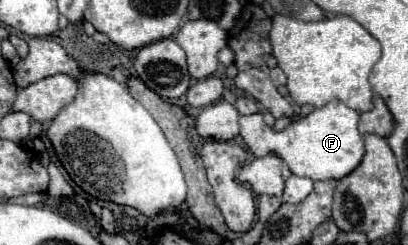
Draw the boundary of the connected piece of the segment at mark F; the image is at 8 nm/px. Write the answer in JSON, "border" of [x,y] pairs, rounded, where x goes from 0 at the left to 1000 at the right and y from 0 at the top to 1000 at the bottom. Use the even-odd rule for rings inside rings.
{"border":[[[811,412],[787,445],[772,445],[752,478],[738,478],[708,510],[694,543],[669,543],[659,510],[650,510],[640,461],[586,478],[591,559],[610,592],[625,641],[645,641],[659,616],[674,616],[699,649],[718,714],[757,722],[767,739],[806,739],[850,722],[890,649],[895,592],[890,551],[875,527],[880,461],[850,437],[836,412]]]}

